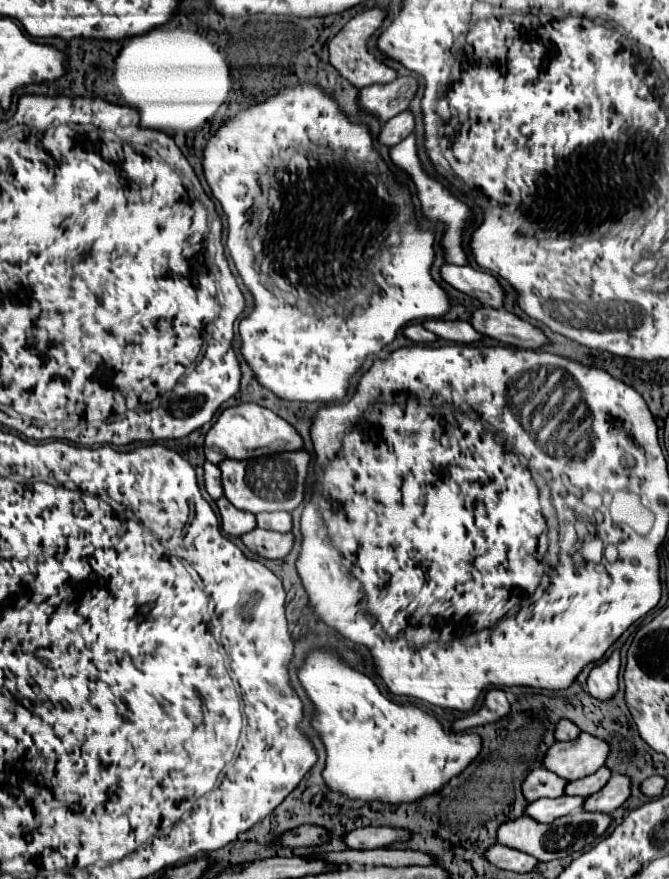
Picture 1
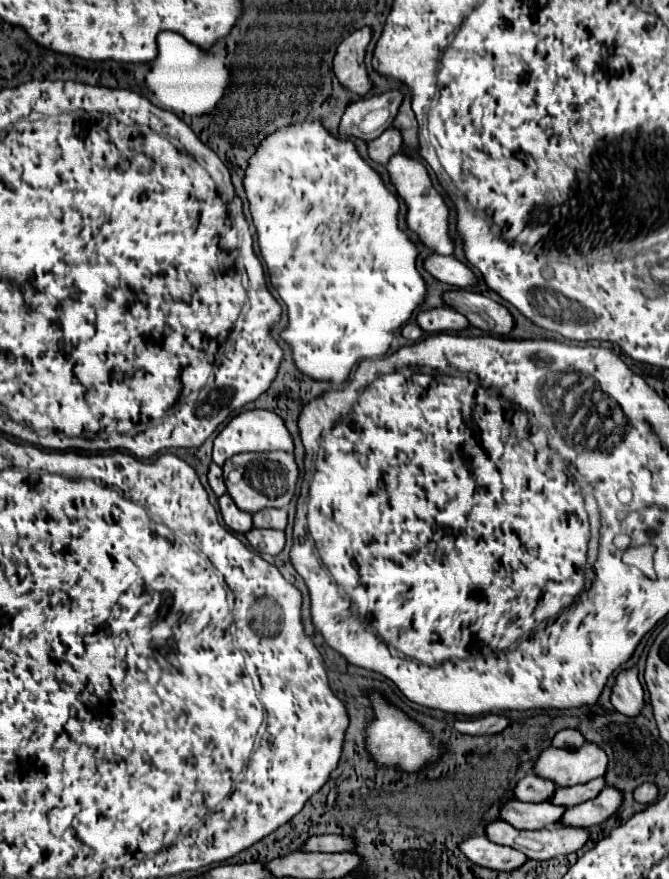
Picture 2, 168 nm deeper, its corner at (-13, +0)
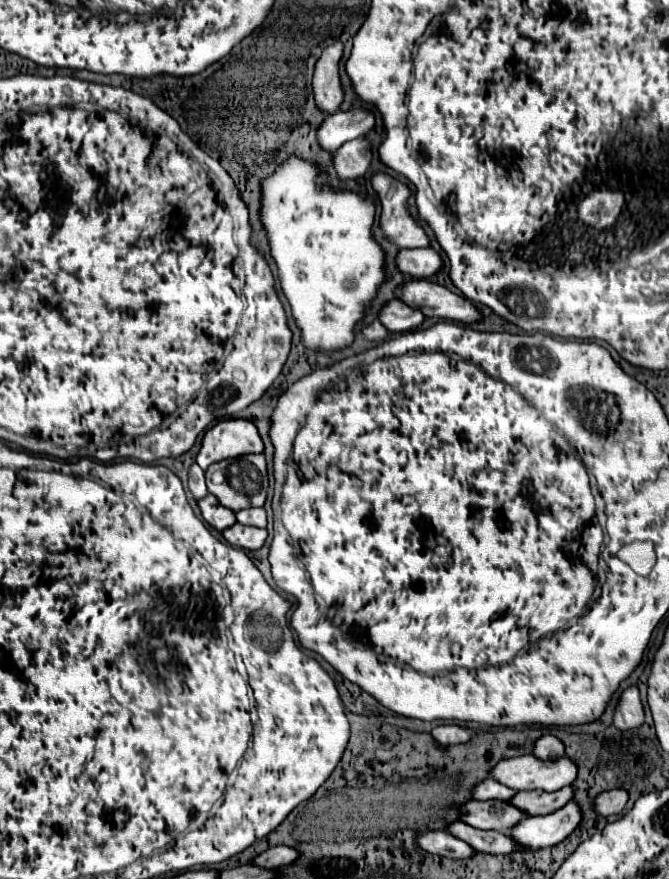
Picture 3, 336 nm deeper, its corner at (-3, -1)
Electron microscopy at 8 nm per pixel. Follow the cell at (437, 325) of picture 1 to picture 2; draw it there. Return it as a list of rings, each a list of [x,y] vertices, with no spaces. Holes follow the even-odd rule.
[[[430,308],[430,310],[422,310],[416,316],[418,326],[426,332],[426,334],[436,334],[436,332],[458,332],[462,328],[468,326],[468,320],[464,316],[460,316],[456,310],[452,308]]]

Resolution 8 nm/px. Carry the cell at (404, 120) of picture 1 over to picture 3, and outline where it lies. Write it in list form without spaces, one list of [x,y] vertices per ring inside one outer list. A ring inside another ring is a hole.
[[[366,139],[348,141],[334,153],[334,171],[338,179],[362,177],[372,163],[372,143]]]

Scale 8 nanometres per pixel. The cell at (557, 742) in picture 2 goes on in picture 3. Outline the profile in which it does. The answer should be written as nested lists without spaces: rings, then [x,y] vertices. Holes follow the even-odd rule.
[[[544,735],[536,741],[534,755],[538,755],[538,759],[560,759],[564,757],[564,743],[554,735]]]

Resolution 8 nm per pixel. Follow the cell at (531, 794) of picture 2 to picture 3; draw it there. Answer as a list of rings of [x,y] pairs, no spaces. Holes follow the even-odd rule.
[[[486,779],[474,791],[476,799],[504,799],[504,801],[510,801],[512,795],[514,795],[514,791],[506,785],[502,785],[502,783],[498,783],[496,779]]]

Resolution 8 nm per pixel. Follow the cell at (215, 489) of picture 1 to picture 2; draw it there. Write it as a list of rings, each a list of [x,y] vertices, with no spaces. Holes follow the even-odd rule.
[[[210,464],[210,470],[208,470],[208,484],[212,488],[212,492],[216,496],[222,496],[226,490],[224,490],[224,480],[222,480],[222,468],[216,466],[216,464]]]

